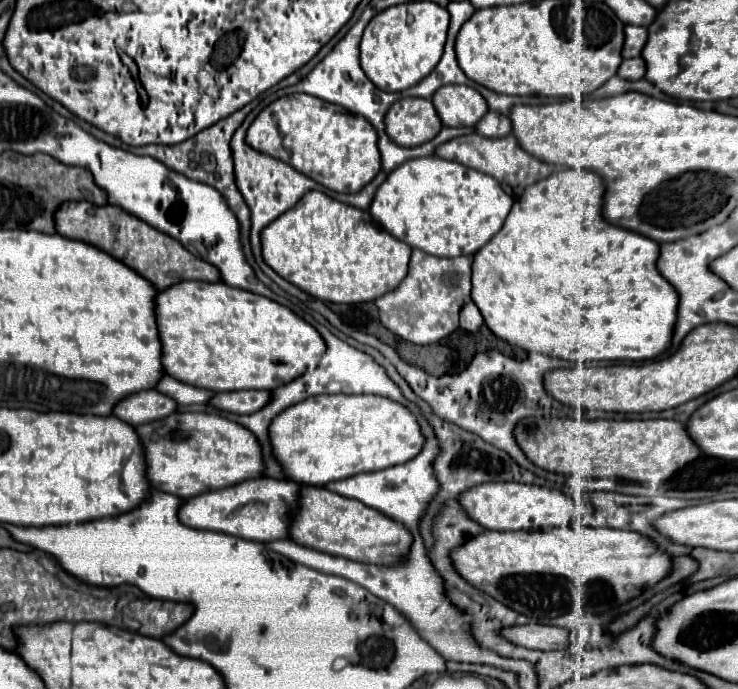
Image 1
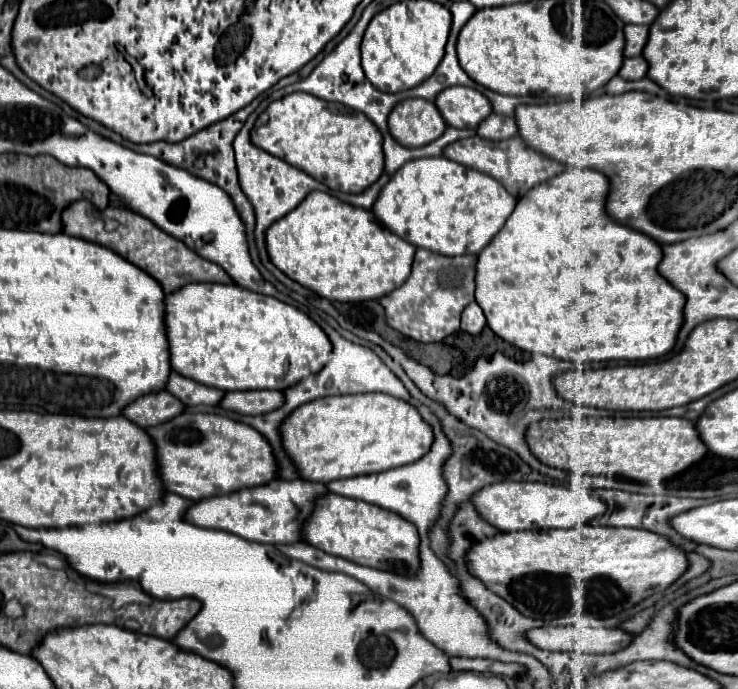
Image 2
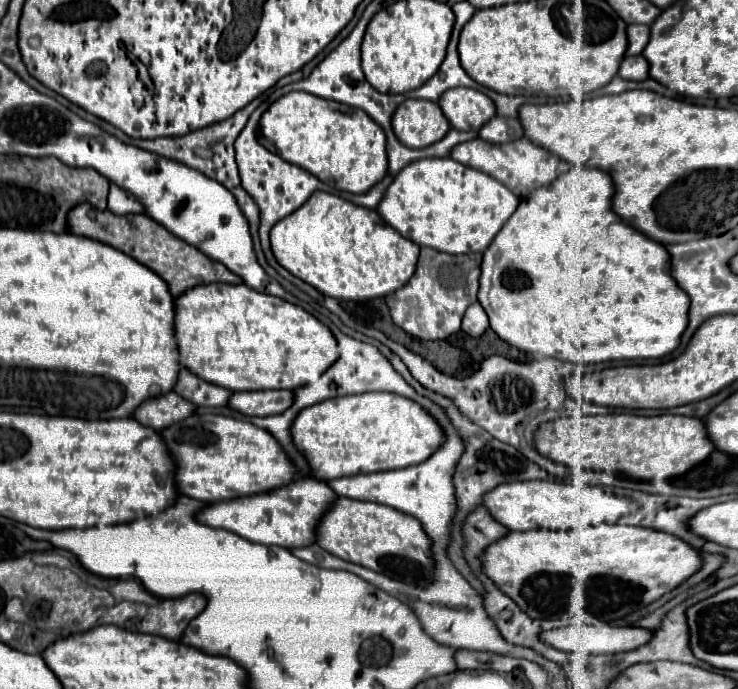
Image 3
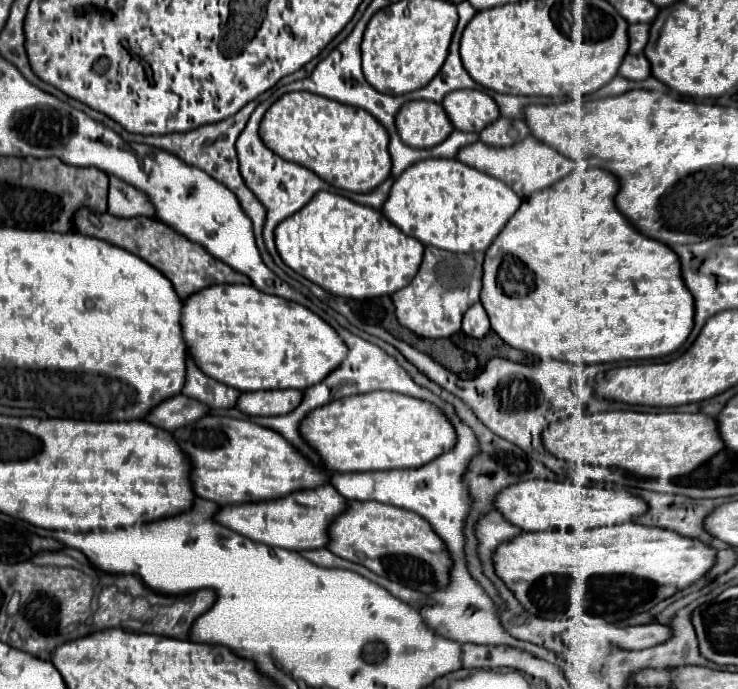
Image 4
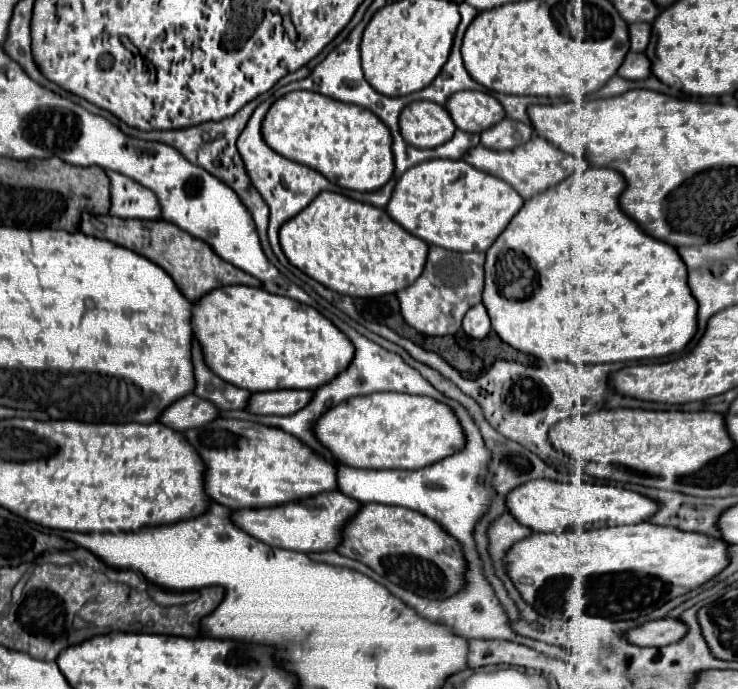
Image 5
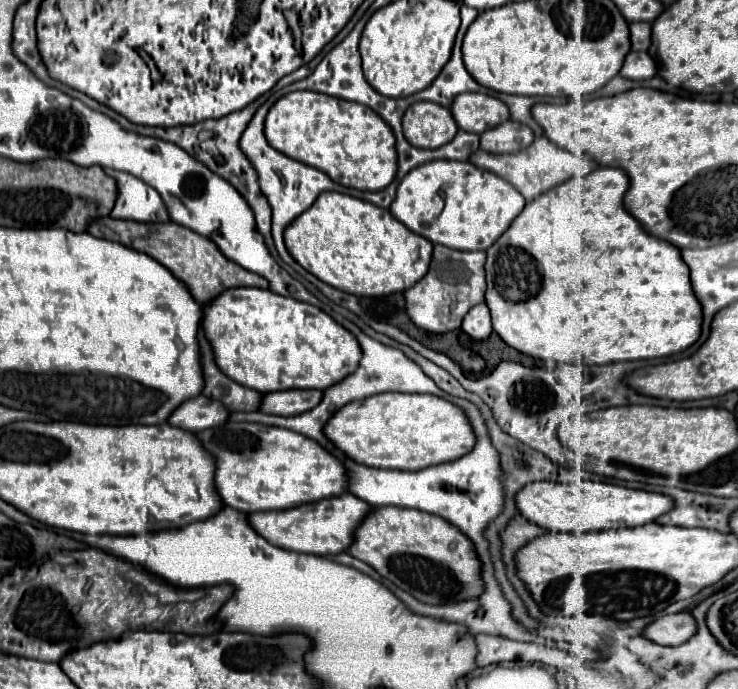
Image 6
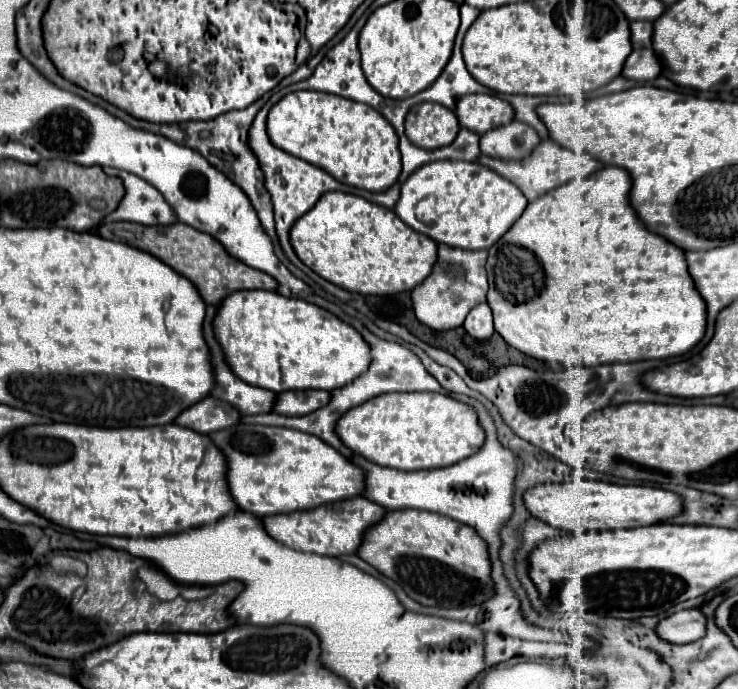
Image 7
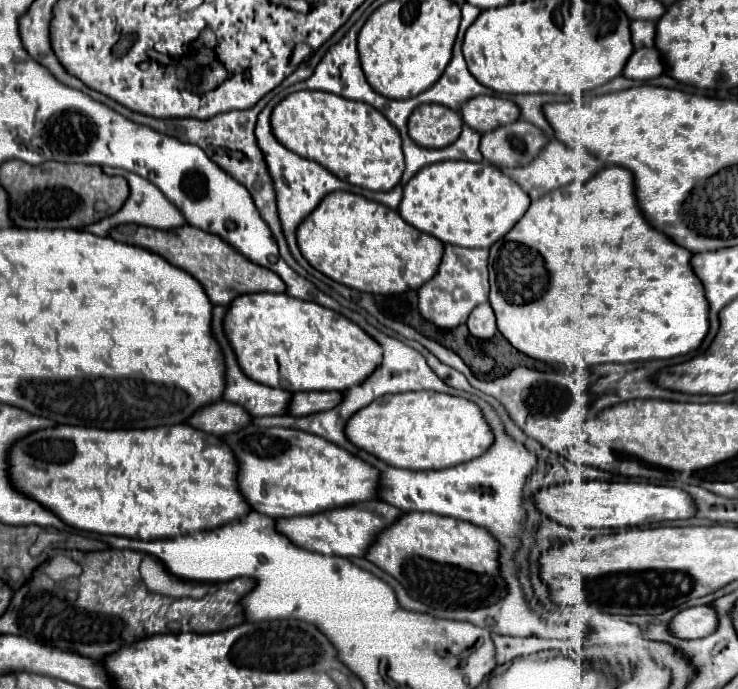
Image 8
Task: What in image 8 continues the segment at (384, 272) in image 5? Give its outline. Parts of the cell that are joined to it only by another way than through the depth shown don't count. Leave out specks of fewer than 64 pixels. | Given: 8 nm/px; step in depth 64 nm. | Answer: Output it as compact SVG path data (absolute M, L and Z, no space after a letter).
M330 192L296 230L302 256L338 284L368 294L402 294L428 282L440 264L444 244L410 224L384 204L352 192Z

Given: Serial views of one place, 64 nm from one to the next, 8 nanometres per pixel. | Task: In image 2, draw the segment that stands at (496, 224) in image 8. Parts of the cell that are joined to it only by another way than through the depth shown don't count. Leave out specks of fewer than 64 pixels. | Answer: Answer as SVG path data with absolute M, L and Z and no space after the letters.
M440 156L410 160L408 164L404 164L404 168L396 170L388 184L380 190L378 200L372 206L372 214L382 226L386 226L396 236L408 240L416 248L428 248L430 252L442 256L460 256L468 252L478 254L500 232L514 206L516 198L512 198L498 180Z

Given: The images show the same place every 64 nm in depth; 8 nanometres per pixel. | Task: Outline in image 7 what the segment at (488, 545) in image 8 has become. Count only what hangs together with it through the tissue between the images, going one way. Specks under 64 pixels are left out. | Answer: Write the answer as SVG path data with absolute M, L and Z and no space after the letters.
M388 510L388 520L380 520L364 536L356 556L400 584L412 600L424 606L456 608L482 604L494 594L484 540L472 528L434 512Z

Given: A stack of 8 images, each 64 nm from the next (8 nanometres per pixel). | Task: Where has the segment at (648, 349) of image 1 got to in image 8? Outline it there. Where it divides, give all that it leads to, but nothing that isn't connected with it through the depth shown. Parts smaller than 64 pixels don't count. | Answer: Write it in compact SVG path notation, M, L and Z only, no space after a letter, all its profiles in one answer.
M608 166L602 168L596 176L592 176L584 184L568 184L558 188L556 192L534 200L528 212L518 220L518 224L490 248L490 306L496 314L496 326L502 336L522 354L542 360L542 362L558 362L564 366L594 366L604 362L642 362L642 360L656 360L656 358L674 358L688 352L694 352L706 332L708 332L708 300L704 296L704 288L700 288L700 280L690 268L690 252L668 240L668 236L656 232L646 224L634 196L634 178L622 166Z

